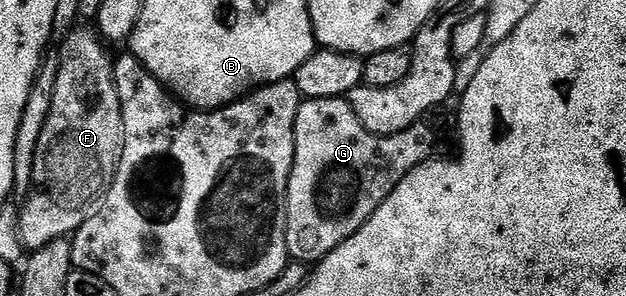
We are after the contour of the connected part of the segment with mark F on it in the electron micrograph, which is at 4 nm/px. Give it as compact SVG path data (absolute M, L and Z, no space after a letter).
M91 27L88 28L74 29L60 44L58 82L54 82L50 114L46 118L46 126L42 126L42 134L38 138L36 153L30 165L28 197L24 200L24 209L21 210L20 216L18 212L20 243L28 250L44 248L50 242L71 237L84 225L94 205L103 197L116 176L116 163L120 161L124 127L118 90L114 86L112 73L114 60L111 55L108 57L109 49L102 43L101 37Z

